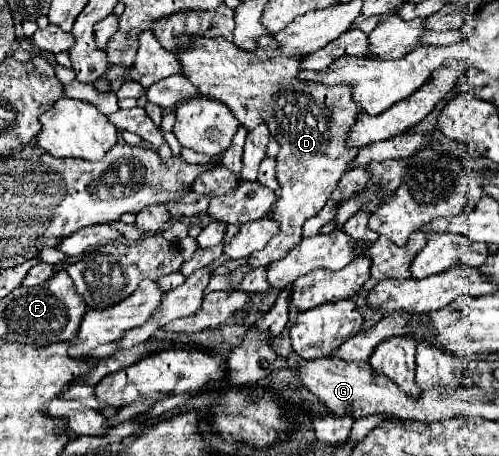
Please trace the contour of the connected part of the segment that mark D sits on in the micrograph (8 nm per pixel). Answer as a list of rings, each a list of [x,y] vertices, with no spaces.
[[[196,38],[196,46],[184,46],[184,52],[176,58],[184,68],[184,76],[200,94],[224,102],[246,130],[266,122],[270,134],[280,144],[276,158],[280,198],[272,208],[272,218],[280,222],[280,234],[270,238],[264,250],[250,254],[248,260],[250,268],[268,266],[302,242],[302,224],[324,208],[340,178],[350,170],[360,148],[350,148],[346,138],[362,110],[358,110],[358,102],[350,98],[346,86],[298,82],[304,56],[264,58],[238,50],[238,46],[224,38]]]

